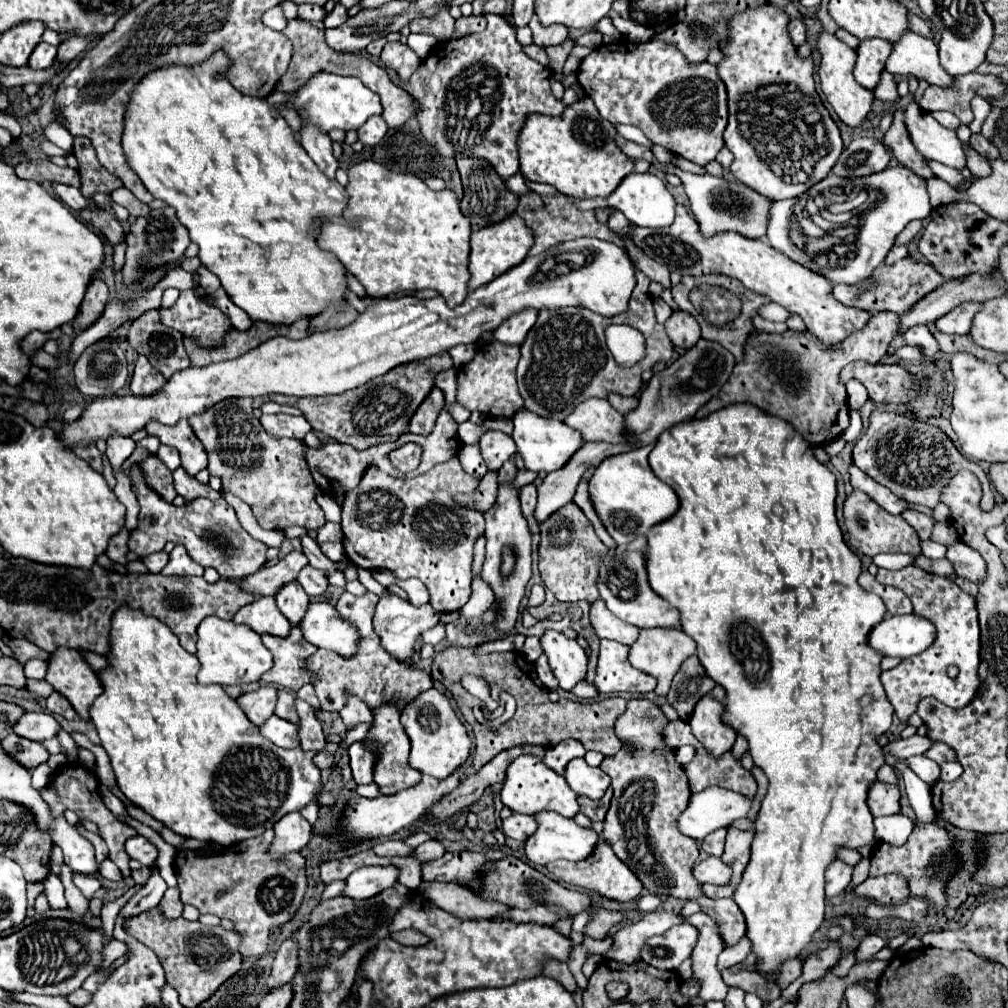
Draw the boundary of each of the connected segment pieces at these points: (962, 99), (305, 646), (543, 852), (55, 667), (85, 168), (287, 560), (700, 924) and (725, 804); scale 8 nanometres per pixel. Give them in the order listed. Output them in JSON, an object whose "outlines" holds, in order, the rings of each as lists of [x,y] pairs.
{"outlines":[[[[968,73],[954,77],[954,85],[948,89],[940,89],[930,85],[924,91],[920,107],[924,111],[952,111],[962,123],[969,125],[974,120],[971,107],[972,97],[980,95],[986,101],[1000,99],[1006,93],[1006,83],[1002,83],[996,75],[980,75]]],[[[292,627],[290,635],[284,639],[264,635],[262,641],[274,655],[274,667],[262,675],[262,681],[282,685],[292,691],[298,691],[302,685],[312,683],[312,677],[308,677],[304,661],[312,653],[316,653],[316,647],[304,641],[304,635],[298,627]]],[[[546,811],[546,813],[538,813],[534,817],[538,821],[538,831],[526,841],[526,847],[524,847],[528,861],[532,861],[534,865],[546,865],[556,859],[584,861],[584,859],[588,859],[588,855],[592,855],[592,849],[596,849],[596,845],[600,841],[600,835],[594,829],[578,827],[572,819],[566,819],[558,813]]],[[[60,647],[50,659],[46,681],[70,701],[84,721],[90,721],[90,707],[102,693],[102,683],[80,651]]],[[[76,137],[72,149],[74,149],[74,157],[80,163],[80,177],[82,177],[82,189],[80,191],[84,193],[86,199],[90,199],[90,193],[96,193],[96,191],[110,193],[116,187],[122,187],[122,181],[116,175],[108,173],[100,165],[100,161],[92,149],[90,139]]],[[[300,551],[288,553],[276,565],[262,567],[258,573],[240,581],[240,589],[248,589],[248,593],[256,593],[258,597],[274,597],[278,589],[296,581],[302,567],[308,565],[308,559]]],[[[702,911],[690,915],[686,923],[694,925],[699,933],[697,944],[692,951],[692,959],[694,959],[692,969],[694,969],[694,977],[702,985],[700,997],[704,1001],[710,999],[722,1001],[728,993],[728,987],[724,985],[716,969],[716,961],[724,949],[724,941],[718,932],[717,924]]],[[[710,787],[702,793],[696,793],[690,797],[690,803],[686,811],[678,817],[678,829],[686,837],[692,837],[696,841],[702,841],[708,833],[730,827],[736,819],[746,817],[750,811],[752,799],[722,789],[722,787]]]]}

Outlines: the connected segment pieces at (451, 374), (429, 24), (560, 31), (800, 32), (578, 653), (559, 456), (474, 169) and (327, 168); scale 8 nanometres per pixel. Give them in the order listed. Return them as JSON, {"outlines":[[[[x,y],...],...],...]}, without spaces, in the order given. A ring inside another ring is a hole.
{"outlines":[[[[448,369],[442,371],[440,375],[436,375],[436,387],[440,387],[444,391],[446,397],[446,405],[456,401],[456,369]]],[[[442,9],[432,19],[416,19],[410,23],[412,33],[428,33],[434,35],[438,41],[448,41],[448,37],[454,33],[454,19],[450,17],[448,9]]],[[[536,15],[530,19],[528,27],[532,29],[532,41],[534,41],[534,45],[538,45],[542,49],[546,49],[550,45],[560,45],[568,37],[568,29],[564,25],[542,27]]],[[[802,19],[790,21],[790,37],[792,37],[792,43],[796,47],[800,47],[802,43],[806,43],[806,25],[804,25]]],[[[546,631],[540,641],[550,661],[552,673],[560,683],[560,689],[570,693],[576,683],[586,679],[588,657],[584,649],[574,639],[568,639],[560,631]]],[[[526,409],[518,411],[512,417],[512,421],[514,421],[512,439],[518,445],[518,453],[522,453],[526,469],[536,471],[536,473],[552,473],[556,469],[562,469],[584,443],[582,435],[576,429],[568,427],[564,421],[550,421]]],[[[456,157],[456,163],[464,185],[464,199],[460,203],[460,209],[472,221],[472,231],[498,223],[516,211],[518,197],[506,189],[506,181],[492,169],[492,165],[488,165],[488,161],[480,161],[476,157]]],[[[306,125],[302,129],[300,145],[324,175],[334,177],[334,171],[338,169],[338,161],[332,155],[332,139],[328,137],[328,133],[320,133],[316,125]]]]}

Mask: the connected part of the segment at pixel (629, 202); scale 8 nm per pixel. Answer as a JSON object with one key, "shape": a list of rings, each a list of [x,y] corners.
{"shape":[[[632,173],[632,175],[628,175],[618,185],[618,189],[612,193],[612,197],[596,197],[585,200],[573,197],[567,198],[580,210],[614,207],[614,209],[622,211],[626,215],[626,219],[630,219],[634,225],[638,225],[638,227],[652,227],[652,229],[672,225],[672,221],[674,221],[674,209],[676,209],[676,201],[670,195],[670,191],[666,189],[666,183],[662,179],[658,179],[654,173]]]}

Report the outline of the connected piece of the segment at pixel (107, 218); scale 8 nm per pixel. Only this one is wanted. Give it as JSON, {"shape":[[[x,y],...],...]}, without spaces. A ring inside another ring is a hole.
{"shape":[[[80,211],[80,217],[82,221],[86,221],[88,225],[96,227],[102,231],[102,235],[112,243],[112,245],[118,245],[122,239],[124,239],[124,231],[122,231],[122,225],[118,223],[118,219],[112,215],[112,213],[106,213],[106,211]]]}

